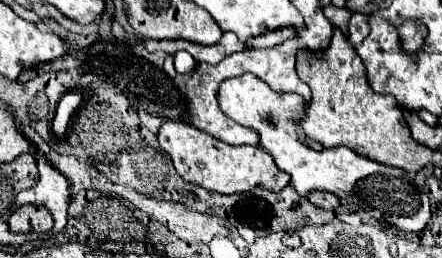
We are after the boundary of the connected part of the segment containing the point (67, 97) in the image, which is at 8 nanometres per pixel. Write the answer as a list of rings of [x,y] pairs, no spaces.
[[[67,92],[63,94],[59,106],[57,106],[57,114],[55,114],[55,120],[53,120],[53,134],[55,136],[65,136],[67,128],[69,128],[69,122],[71,122],[71,116],[73,112],[77,110],[77,106],[83,102],[83,96],[79,92]]]

